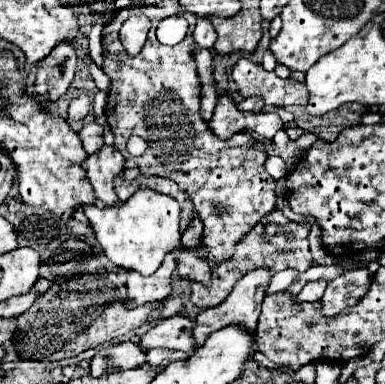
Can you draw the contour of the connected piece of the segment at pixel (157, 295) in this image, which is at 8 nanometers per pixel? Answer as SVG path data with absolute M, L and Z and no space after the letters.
M171 252L165 255L161 269L157 269L153 275L145 277L137 271L129 271L127 277L127 301L131 305L143 305L149 301L163 301L171 293L171 275L176 270L179 252Z

